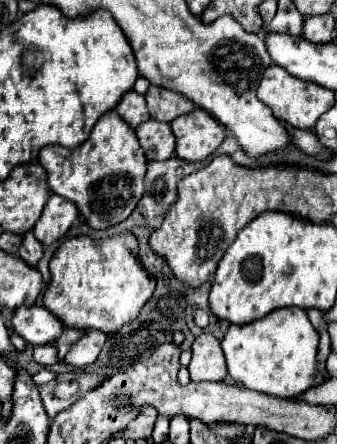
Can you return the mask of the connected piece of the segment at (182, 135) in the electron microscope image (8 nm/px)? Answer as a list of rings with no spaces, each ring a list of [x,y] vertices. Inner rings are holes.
[[[204,109],[178,117],[170,127],[176,137],[176,155],[184,161],[204,161],[226,137],[220,123],[210,113],[204,113]]]

